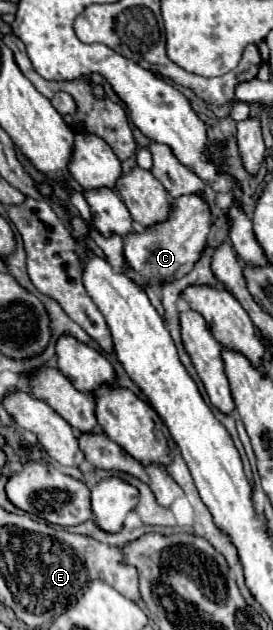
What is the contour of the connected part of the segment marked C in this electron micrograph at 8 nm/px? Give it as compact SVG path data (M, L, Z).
M194 194L176 198L172 202L172 214L164 224L156 224L144 232L134 232L124 238L124 266L120 272L128 278L134 278L142 290L146 290L146 286L160 288L166 284L166 280L182 278L198 262L210 226L212 214L204 198Z

